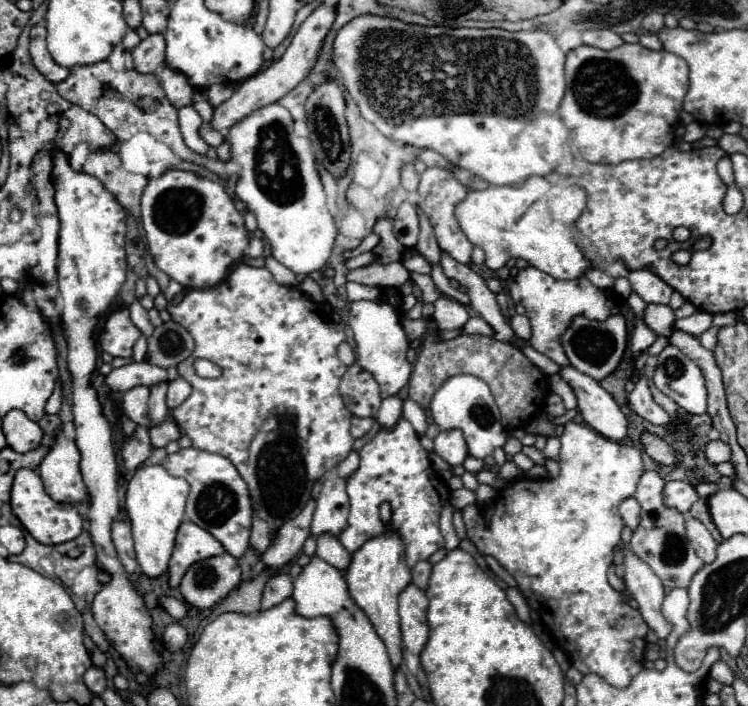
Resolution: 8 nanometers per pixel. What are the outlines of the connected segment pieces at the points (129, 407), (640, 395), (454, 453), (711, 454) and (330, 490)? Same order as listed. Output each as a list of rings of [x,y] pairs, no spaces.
[[[133,387],[131,391],[127,391],[123,395],[123,401],[121,401],[121,407],[123,407],[123,413],[135,421],[137,425],[143,425],[143,427],[149,427],[149,417],[147,417],[147,401],[149,401],[149,389],[147,387]]]
[[[639,371],[639,381],[635,385],[635,389],[629,393],[629,407],[641,415],[643,419],[651,421],[653,425],[667,425],[669,423],[669,415],[653,401],[649,385],[647,385],[647,377],[643,371]]]
[[[451,429],[451,431],[441,431],[435,437],[435,453],[439,457],[443,457],[451,467],[461,465],[467,457],[467,445],[463,439],[463,433],[459,429]]]
[[[709,441],[705,447],[705,457],[711,465],[719,465],[731,459],[731,449],[725,441]]]
[[[331,475],[323,481],[311,523],[311,533],[339,537],[339,533],[347,527],[347,515],[349,497],[345,491],[345,481],[339,475]]]

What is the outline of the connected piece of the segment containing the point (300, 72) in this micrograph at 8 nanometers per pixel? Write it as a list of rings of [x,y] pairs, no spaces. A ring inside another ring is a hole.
[[[319,5],[305,21],[303,25],[299,27],[299,31],[293,35],[287,51],[283,53],[283,57],[275,63],[271,63],[265,71],[259,71],[257,75],[245,79],[237,89],[235,93],[225,101],[221,103],[219,107],[215,107],[213,111],[213,119],[211,119],[211,127],[217,129],[217,131],[225,131],[229,127],[233,127],[237,121],[241,121],[243,117],[247,117],[249,113],[265,107],[265,105],[271,105],[275,101],[279,101],[283,95],[287,95],[293,87],[299,85],[299,81],[307,75],[311,63],[317,59],[317,53],[321,49],[321,43],[323,39],[327,37],[327,33],[331,31],[333,27],[333,21],[335,21],[335,5]]]

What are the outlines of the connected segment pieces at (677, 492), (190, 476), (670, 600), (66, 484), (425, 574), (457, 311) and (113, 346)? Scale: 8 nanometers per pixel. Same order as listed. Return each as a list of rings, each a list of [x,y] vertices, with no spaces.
[[[667,481],[665,483],[663,501],[667,503],[667,507],[677,509],[679,513],[687,513],[697,499],[699,499],[699,495],[695,493],[693,485],[683,483],[683,481]]]
[[[195,447],[179,449],[177,453],[167,455],[161,465],[171,475],[187,479],[187,483],[191,485],[187,507],[185,507],[185,517],[193,521],[195,525],[203,527],[205,531],[209,531],[225,547],[227,553],[235,555],[235,559],[243,557],[243,553],[249,549],[253,507],[251,507],[247,483],[243,481],[235,465],[217,453],[201,451]]]
[[[673,589],[665,601],[663,601],[663,617],[673,625],[673,631],[667,637],[667,645],[675,645],[677,639],[689,629],[689,621],[687,621],[687,607],[689,607],[689,597],[685,589]]]
[[[57,431],[53,447],[39,465],[39,475],[51,499],[79,503],[89,497],[81,479],[79,461],[81,457],[77,445],[71,439],[67,439],[63,431]]]
[[[419,561],[413,569],[413,583],[419,587],[419,589],[427,589],[429,585],[429,575],[431,575],[431,563],[429,561]]]
[[[441,297],[435,301],[433,319],[439,329],[463,329],[469,319],[469,313],[459,301],[451,297]]]
[[[121,309],[109,315],[105,329],[101,333],[101,349],[113,357],[129,359],[133,353],[135,341],[141,337],[139,329],[129,319],[129,309]]]

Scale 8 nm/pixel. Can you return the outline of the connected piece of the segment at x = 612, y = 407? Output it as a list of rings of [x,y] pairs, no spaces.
[[[571,365],[561,367],[559,377],[571,385],[577,397],[579,413],[589,427],[613,441],[623,441],[627,437],[627,417],[615,403],[615,399],[595,379]]]

